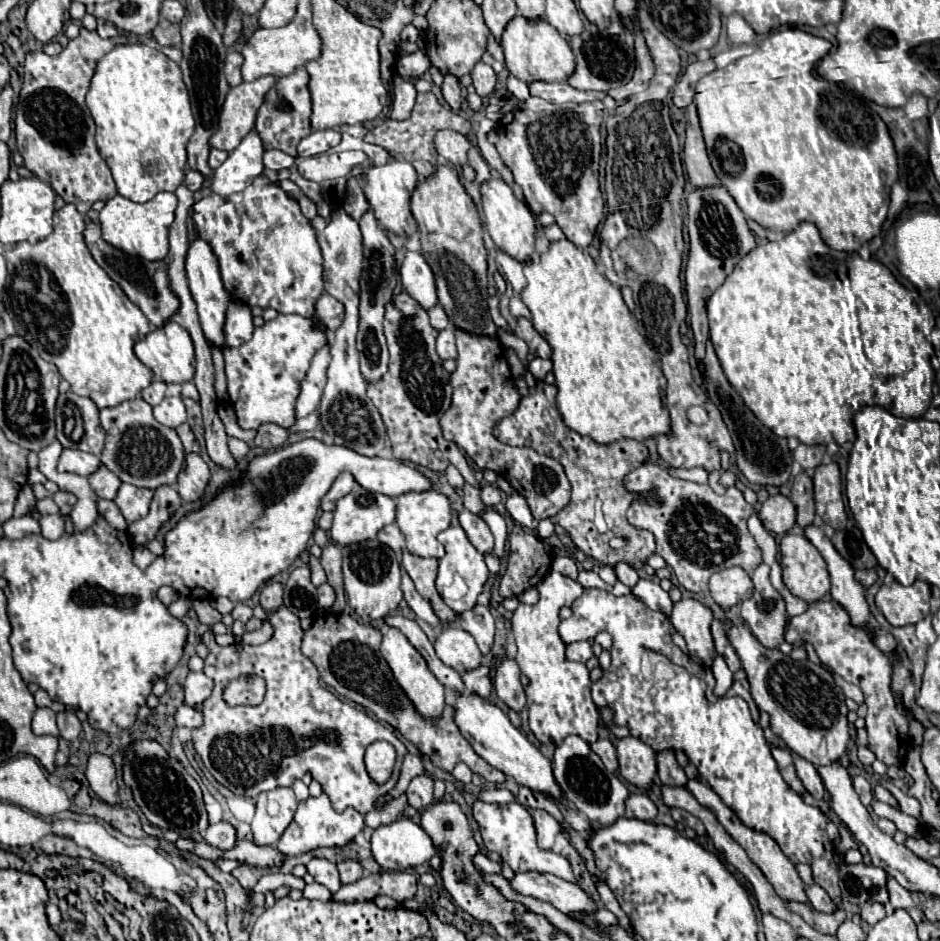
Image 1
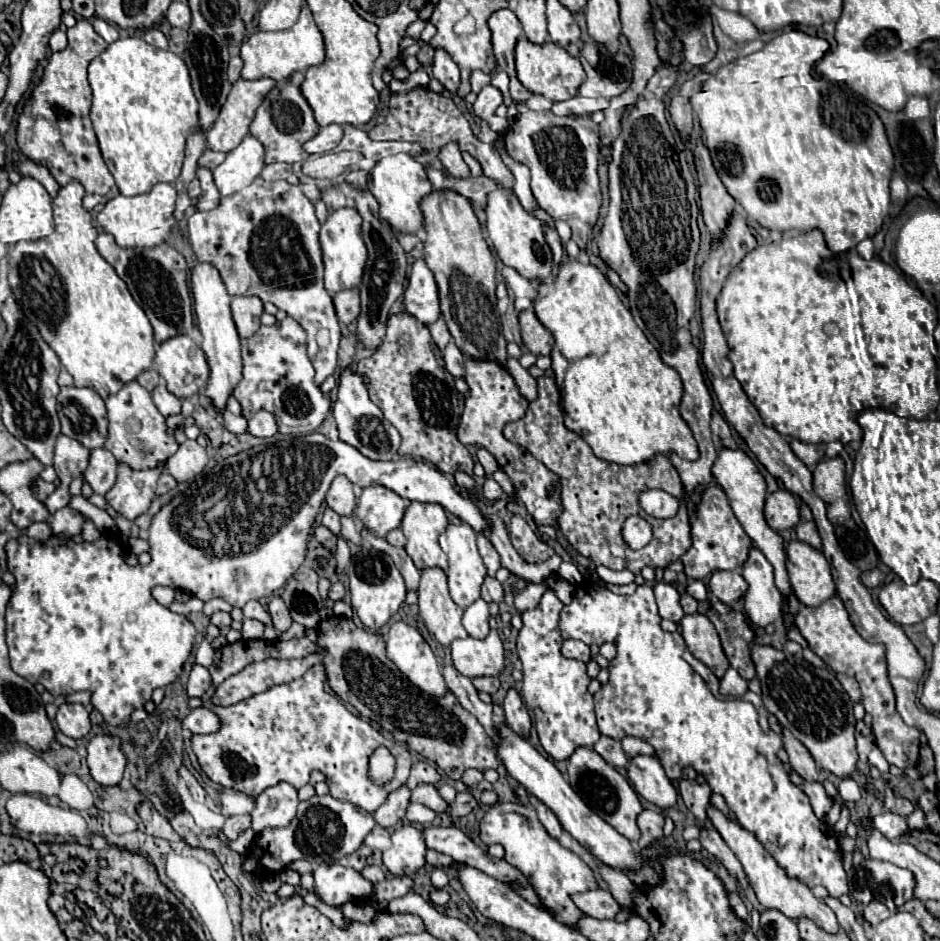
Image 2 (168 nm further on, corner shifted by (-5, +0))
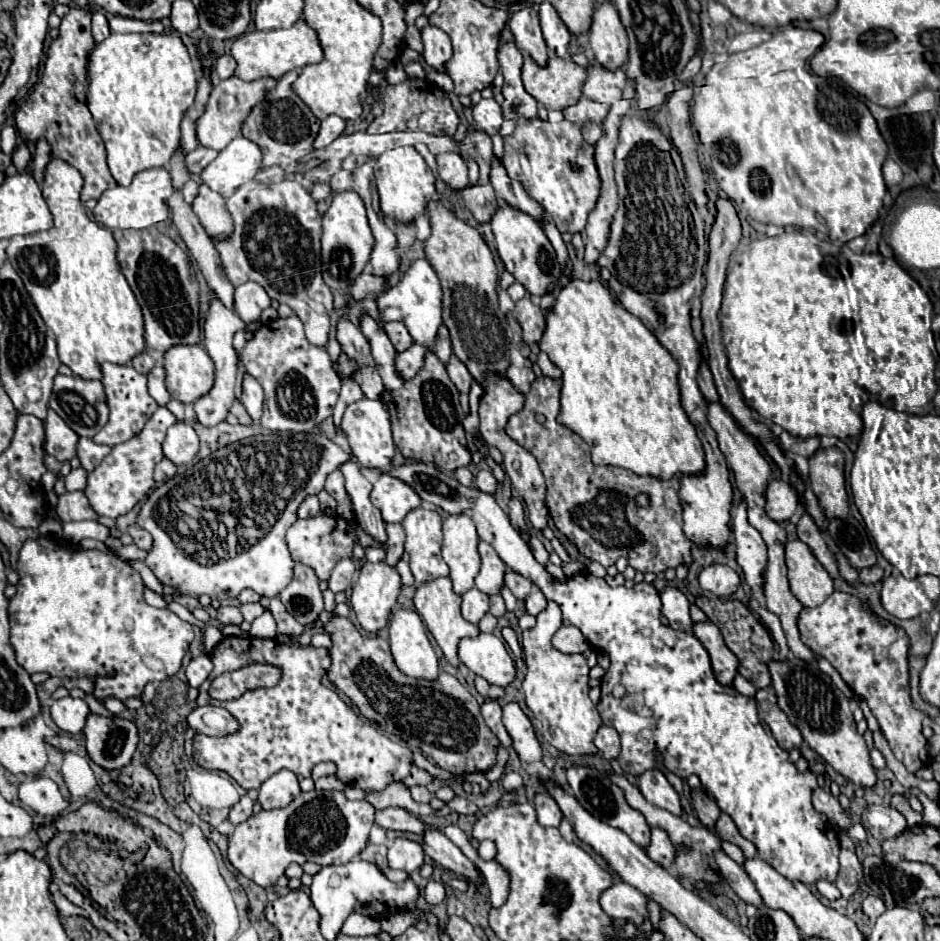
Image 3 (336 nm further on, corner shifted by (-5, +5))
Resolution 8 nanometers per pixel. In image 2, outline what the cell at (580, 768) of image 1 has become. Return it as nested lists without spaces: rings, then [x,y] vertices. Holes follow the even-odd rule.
[[[579,746],[567,760],[567,774],[571,788],[581,796],[583,802],[587,802],[587,806],[591,806],[591,810],[595,810],[595,814],[599,814],[607,824],[611,824],[631,842],[637,842],[641,838],[641,830],[635,824],[637,814],[643,810],[639,796],[635,794],[627,778],[621,776],[613,766],[609,766],[599,754],[595,754],[593,748]]]

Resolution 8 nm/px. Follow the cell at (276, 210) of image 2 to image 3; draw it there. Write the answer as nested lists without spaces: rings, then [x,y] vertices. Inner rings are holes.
[[[283,179],[281,183],[275,185],[263,185],[259,181],[249,181],[241,185],[229,199],[227,207],[233,215],[235,229],[231,237],[225,241],[215,243],[221,263],[225,267],[225,273],[229,281],[239,287],[245,281],[255,281],[265,287],[271,299],[289,305],[295,315],[303,321],[305,325],[305,335],[313,345],[325,347],[327,335],[329,335],[329,315],[333,311],[333,295],[331,289],[325,285],[321,279],[321,261],[319,261],[319,249],[321,249],[321,215],[315,209],[315,201],[309,197],[307,189],[299,181]]]

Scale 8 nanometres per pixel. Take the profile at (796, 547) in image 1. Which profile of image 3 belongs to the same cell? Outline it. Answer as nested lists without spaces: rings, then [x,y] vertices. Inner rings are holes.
[[[795,539],[785,545],[785,561],[791,593],[805,607],[817,607],[833,593],[833,579],[803,541]]]

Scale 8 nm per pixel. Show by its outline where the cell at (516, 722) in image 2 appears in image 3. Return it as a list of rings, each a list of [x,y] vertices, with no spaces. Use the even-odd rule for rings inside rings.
[[[507,703],[503,707],[503,725],[513,737],[513,747],[521,761],[525,763],[541,761],[541,745],[535,737],[533,725],[517,703]]]

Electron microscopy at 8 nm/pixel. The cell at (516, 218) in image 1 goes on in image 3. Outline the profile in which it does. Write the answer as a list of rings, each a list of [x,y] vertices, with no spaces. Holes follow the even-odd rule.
[[[503,205],[495,211],[491,219],[491,229],[497,241],[497,253],[501,261],[505,263],[507,271],[515,277],[515,281],[525,287],[529,295],[545,295],[549,291],[555,291],[561,279],[561,267],[547,235],[533,217]]]

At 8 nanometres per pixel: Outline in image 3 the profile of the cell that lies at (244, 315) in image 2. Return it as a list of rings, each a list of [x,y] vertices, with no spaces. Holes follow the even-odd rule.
[[[247,281],[235,289],[235,311],[241,315],[243,321],[259,319],[261,311],[267,309],[269,303],[271,299],[267,291],[255,281]]]

